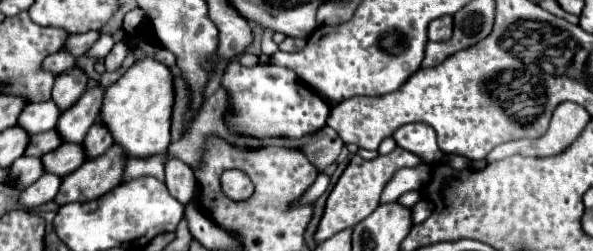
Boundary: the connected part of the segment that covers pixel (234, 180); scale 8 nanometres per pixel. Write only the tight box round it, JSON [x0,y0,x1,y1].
[222,170,254,202]

